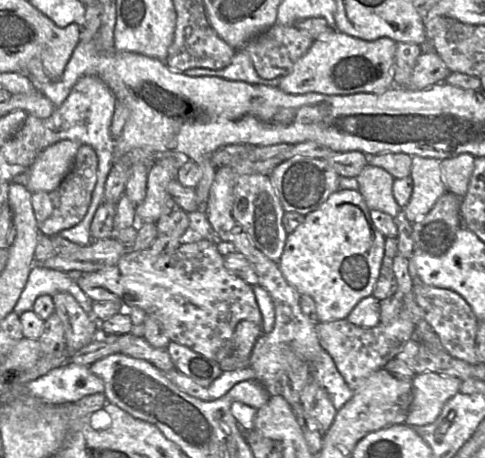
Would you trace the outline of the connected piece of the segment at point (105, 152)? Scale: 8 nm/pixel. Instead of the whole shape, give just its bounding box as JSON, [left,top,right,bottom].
[39,76,116,246]

